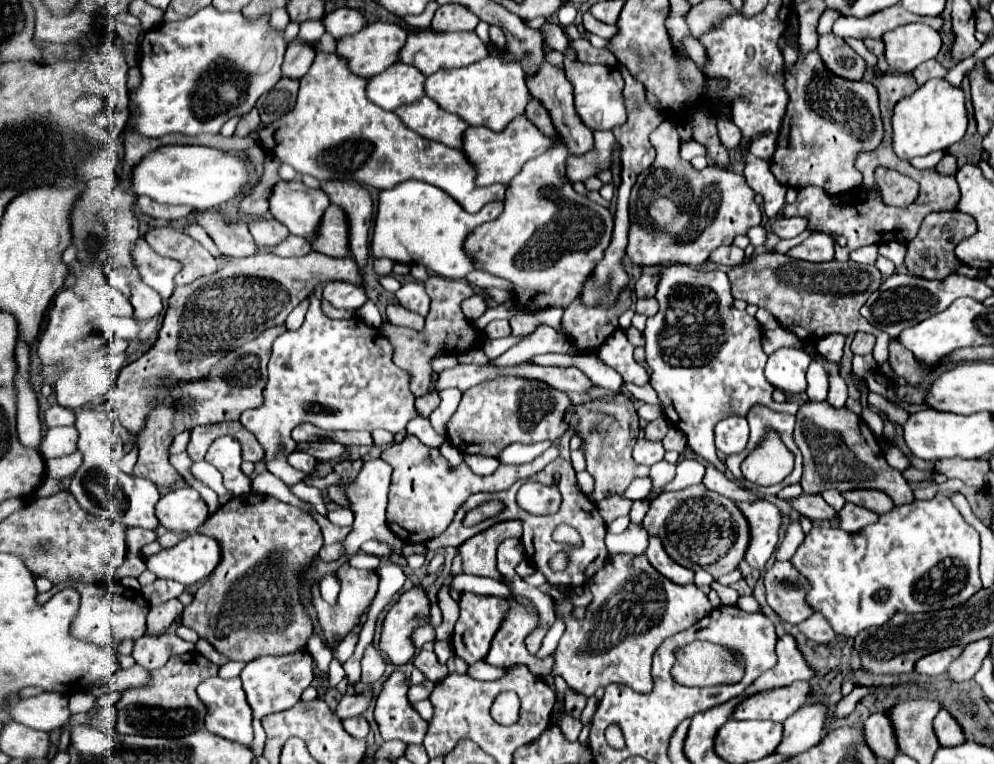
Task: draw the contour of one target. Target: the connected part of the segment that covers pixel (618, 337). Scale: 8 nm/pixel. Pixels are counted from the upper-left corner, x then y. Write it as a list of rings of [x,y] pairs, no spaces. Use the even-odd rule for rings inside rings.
[[[616,330],[616,334],[612,334],[612,338],[608,338],[608,342],[604,342],[604,346],[598,350],[598,358],[618,370],[624,382],[632,382],[638,386],[648,384],[648,372],[632,358],[632,352],[634,346],[626,340],[622,330]]]

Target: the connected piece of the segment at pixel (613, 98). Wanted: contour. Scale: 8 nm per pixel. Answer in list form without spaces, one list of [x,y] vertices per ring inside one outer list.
[[[566,34],[568,48],[564,54],[564,70],[566,78],[574,86],[574,108],[580,120],[592,130],[612,130],[614,126],[620,126],[626,122],[626,106],[624,106],[624,78],[618,68],[604,66],[604,64],[582,64],[576,58],[576,50],[572,48],[572,38]]]

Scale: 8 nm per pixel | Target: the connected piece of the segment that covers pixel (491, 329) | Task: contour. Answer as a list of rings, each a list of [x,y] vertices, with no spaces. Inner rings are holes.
[[[506,319],[494,320],[486,326],[485,333],[489,339],[508,337],[511,333],[510,323]]]

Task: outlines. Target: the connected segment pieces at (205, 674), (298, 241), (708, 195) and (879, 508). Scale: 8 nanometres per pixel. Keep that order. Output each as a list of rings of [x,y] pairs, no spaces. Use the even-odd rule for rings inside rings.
[[[182,654],[170,658],[159,671],[150,672],[150,682],[144,688],[130,688],[124,692],[124,696],[116,704],[116,732],[180,738],[184,734],[192,734],[192,730],[204,728],[204,704],[198,698],[196,686],[202,680],[217,675],[218,666],[200,654]]]
[[[288,236],[286,240],[282,240],[278,246],[274,248],[268,248],[272,254],[276,256],[304,256],[308,254],[312,248],[308,242],[304,242],[302,238],[296,238],[296,236]]]
[[[662,122],[652,134],[650,142],[656,148],[656,160],[650,168],[642,170],[632,186],[630,194],[630,230],[628,230],[628,256],[634,264],[654,266],[654,264],[686,264],[700,266],[708,260],[710,252],[718,246],[732,244],[734,236],[746,234],[752,226],[758,226],[762,220],[760,206],[754,202],[752,188],[744,182],[742,174],[734,174],[732,170],[722,170],[718,166],[710,166],[704,170],[696,170],[690,162],[682,160],[678,154],[678,138],[676,138],[676,122]]]
[[[850,490],[850,492],[844,492],[844,498],[846,502],[852,502],[856,506],[864,506],[876,512],[878,516],[888,514],[892,508],[896,508],[892,498],[888,498],[884,492],[878,492],[878,490]]]

